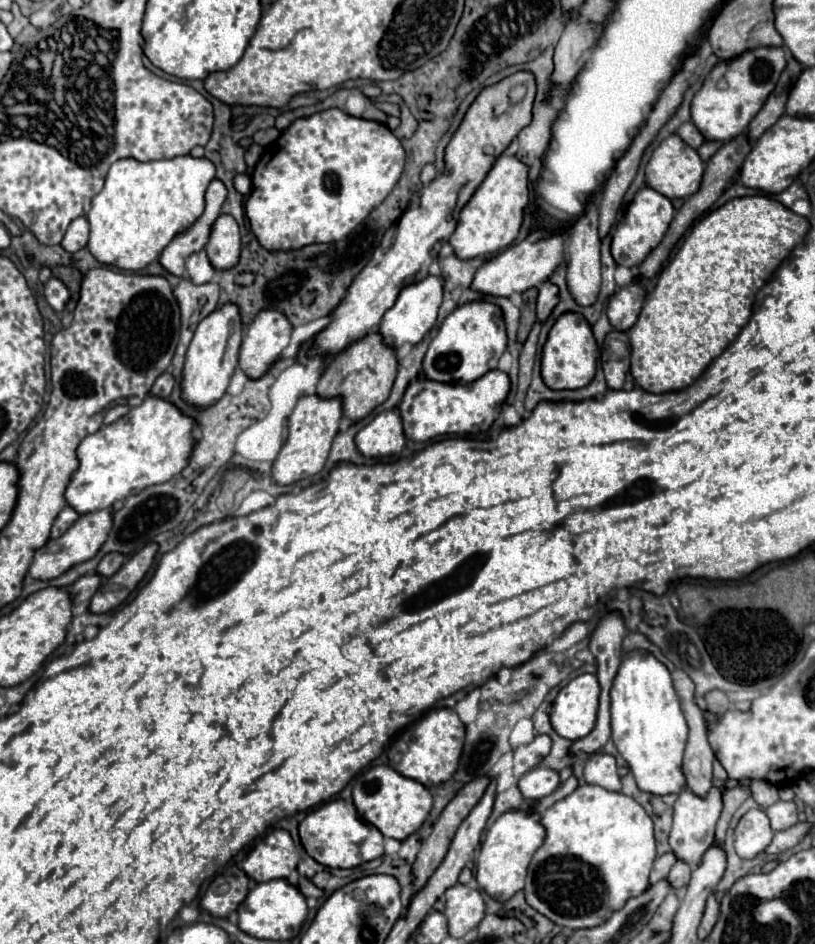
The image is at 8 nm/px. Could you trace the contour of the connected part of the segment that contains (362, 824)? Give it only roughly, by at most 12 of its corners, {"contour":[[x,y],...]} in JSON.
{"contour":[[349,800],[299,824],[307,854],[327,868],[383,856],[385,838]]}

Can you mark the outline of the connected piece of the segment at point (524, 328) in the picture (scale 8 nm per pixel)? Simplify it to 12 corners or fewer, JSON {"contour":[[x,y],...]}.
{"contour":[[537,288],[523,294],[517,340],[525,342],[535,324]]}

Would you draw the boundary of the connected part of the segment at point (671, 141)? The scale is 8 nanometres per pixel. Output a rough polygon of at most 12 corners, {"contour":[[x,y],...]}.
{"contour":[[677,134],[653,150],[647,186],[669,200],[697,192],[703,162]]}

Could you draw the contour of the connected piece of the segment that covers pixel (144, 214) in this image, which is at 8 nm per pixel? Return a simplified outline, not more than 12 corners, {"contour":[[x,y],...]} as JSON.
{"contour":[[207,158],[111,164],[89,250],[141,270],[205,210]]}

